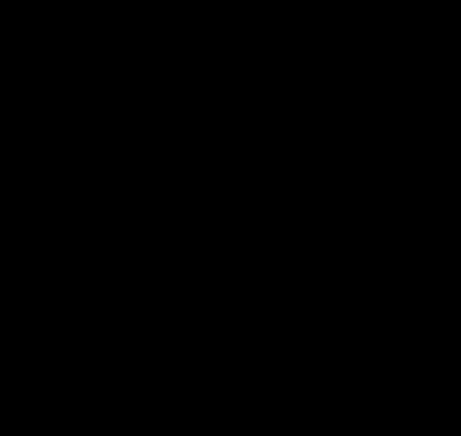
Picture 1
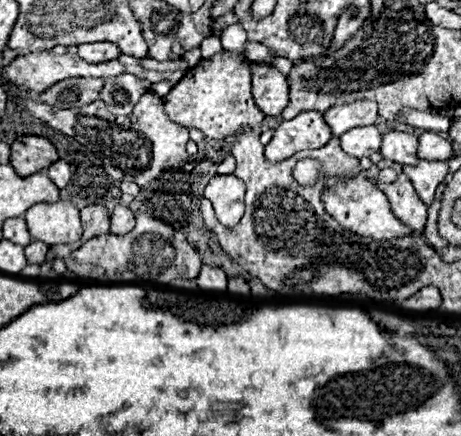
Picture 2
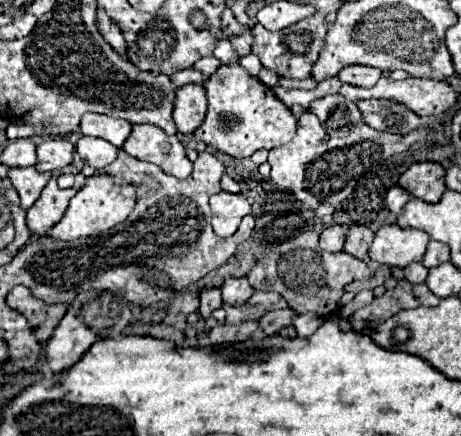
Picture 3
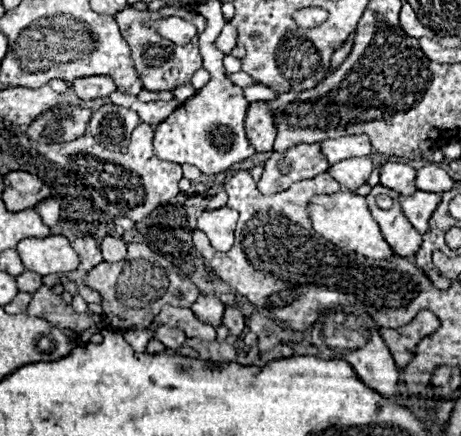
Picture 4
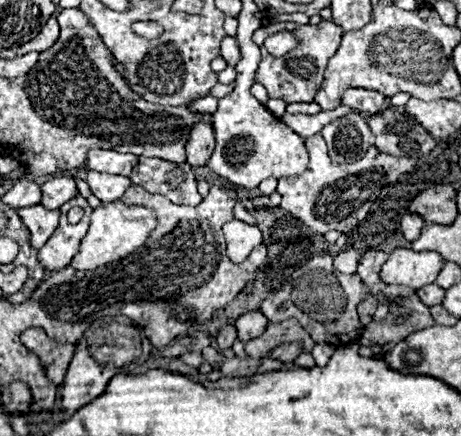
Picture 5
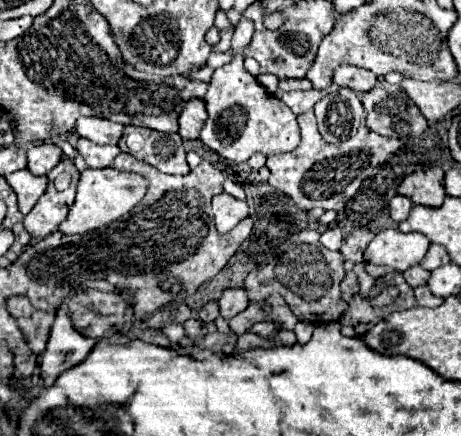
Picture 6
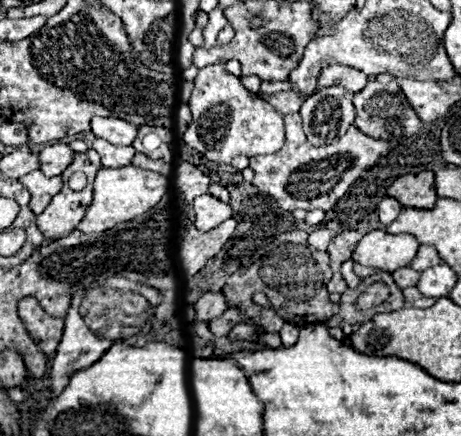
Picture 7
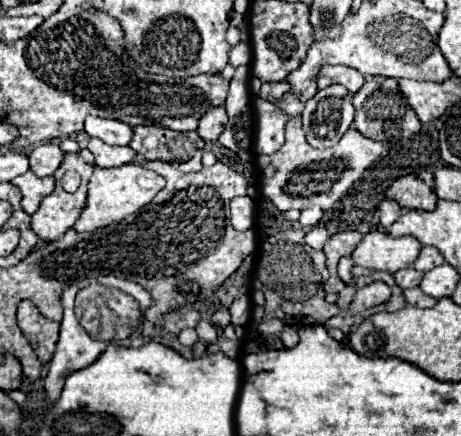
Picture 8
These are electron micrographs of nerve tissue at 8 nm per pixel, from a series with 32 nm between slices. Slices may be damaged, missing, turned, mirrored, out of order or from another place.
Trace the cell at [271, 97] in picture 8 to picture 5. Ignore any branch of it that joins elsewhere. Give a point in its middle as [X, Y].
[293, 109]

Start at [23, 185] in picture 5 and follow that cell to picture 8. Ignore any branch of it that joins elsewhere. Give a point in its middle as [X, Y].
[2, 169]

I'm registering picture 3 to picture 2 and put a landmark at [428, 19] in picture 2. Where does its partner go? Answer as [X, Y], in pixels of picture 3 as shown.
[34, 32]

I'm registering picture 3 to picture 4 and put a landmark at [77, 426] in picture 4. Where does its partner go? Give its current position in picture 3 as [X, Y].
[362, 416]

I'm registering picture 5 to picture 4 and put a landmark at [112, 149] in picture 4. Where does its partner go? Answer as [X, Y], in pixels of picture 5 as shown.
[347, 161]

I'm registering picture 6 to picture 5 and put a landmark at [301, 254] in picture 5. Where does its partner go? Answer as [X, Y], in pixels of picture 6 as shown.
[287, 229]

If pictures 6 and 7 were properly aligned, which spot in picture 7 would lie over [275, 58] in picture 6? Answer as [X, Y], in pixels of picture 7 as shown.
[258, 58]

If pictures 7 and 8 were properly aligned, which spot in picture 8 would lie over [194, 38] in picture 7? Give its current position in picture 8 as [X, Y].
[229, 38]

